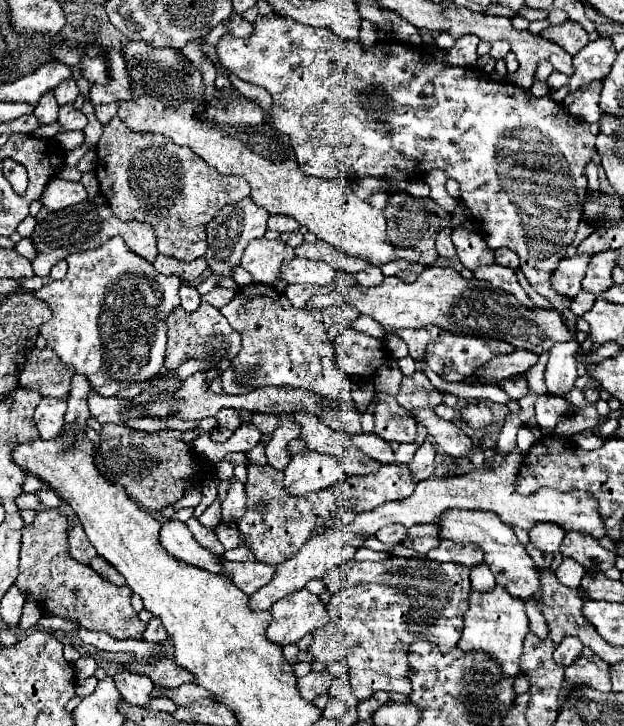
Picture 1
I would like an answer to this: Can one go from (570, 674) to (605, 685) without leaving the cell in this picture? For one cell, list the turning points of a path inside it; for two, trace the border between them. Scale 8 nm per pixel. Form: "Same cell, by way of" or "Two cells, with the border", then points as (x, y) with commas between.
Same cell, by way of (588, 673)

